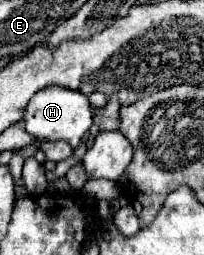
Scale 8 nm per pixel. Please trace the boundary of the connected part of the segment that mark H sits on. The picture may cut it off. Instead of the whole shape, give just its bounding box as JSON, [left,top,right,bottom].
[22,86,92,148]

